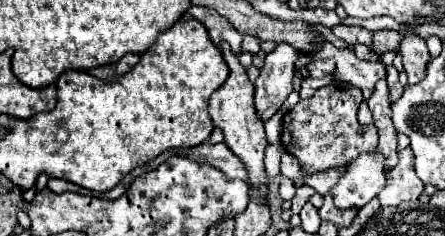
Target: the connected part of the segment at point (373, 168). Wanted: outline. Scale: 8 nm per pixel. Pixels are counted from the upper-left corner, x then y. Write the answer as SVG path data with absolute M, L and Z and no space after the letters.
M362 153L358 159L346 165L346 171L340 175L338 183L330 189L332 201L338 209L364 207L374 199L386 185L384 173L384 155L380 153Z

